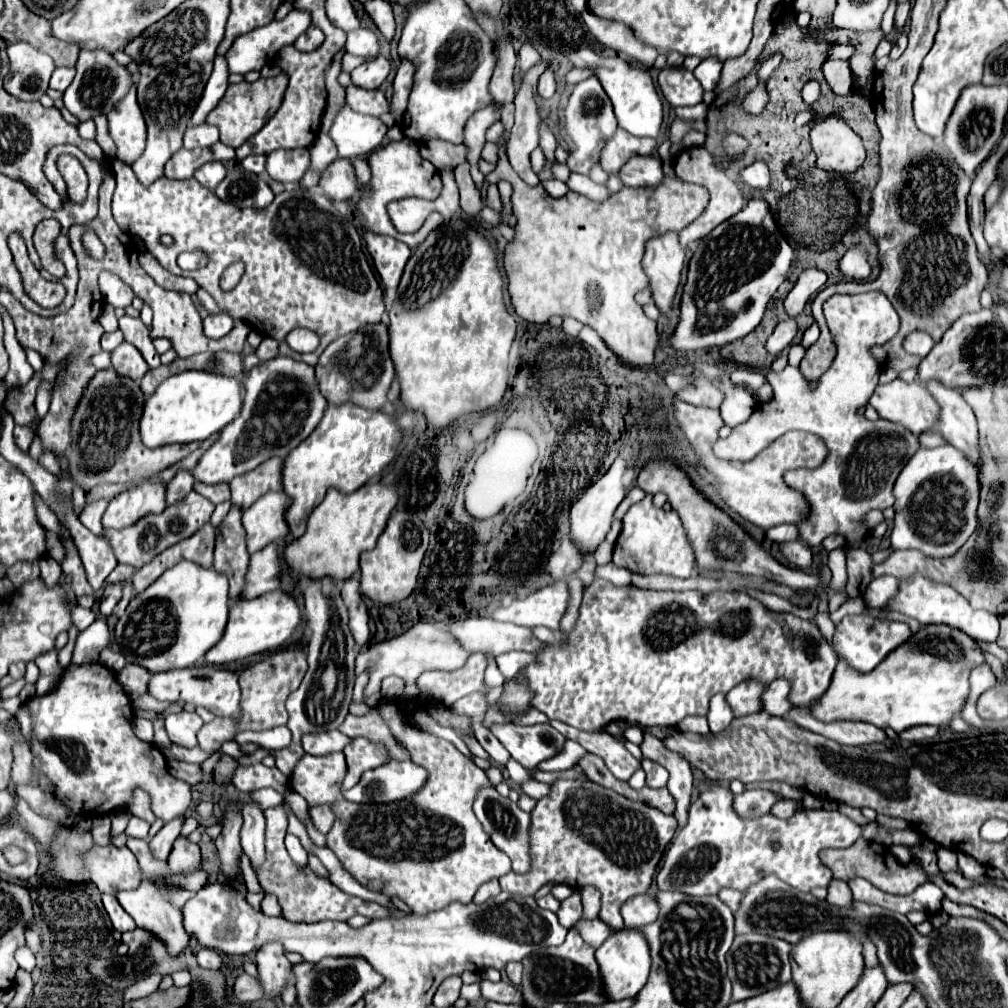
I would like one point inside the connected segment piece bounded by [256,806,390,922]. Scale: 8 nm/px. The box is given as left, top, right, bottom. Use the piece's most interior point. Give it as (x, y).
(304, 897)

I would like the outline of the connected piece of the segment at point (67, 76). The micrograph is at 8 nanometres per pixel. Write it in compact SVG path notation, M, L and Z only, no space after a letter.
M56 68L52 74L52 80L50 80L50 88L64 92L72 84L74 74L76 74L74 68Z

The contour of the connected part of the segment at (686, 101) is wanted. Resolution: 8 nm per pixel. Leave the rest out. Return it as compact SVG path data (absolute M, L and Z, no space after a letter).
M664 68L658 76L660 90L672 108L694 106L702 102L702 86L686 68Z

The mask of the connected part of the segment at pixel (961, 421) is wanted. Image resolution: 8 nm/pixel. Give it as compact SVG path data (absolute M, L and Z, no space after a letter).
M928 382L924 386L930 390L930 394L936 398L936 402L942 408L938 430L952 446L964 452L964 456L968 458L968 462L972 462L976 470L980 470L982 458L980 458L978 430L976 430L976 418L972 408L964 402L962 394L954 388L944 388L940 382Z

